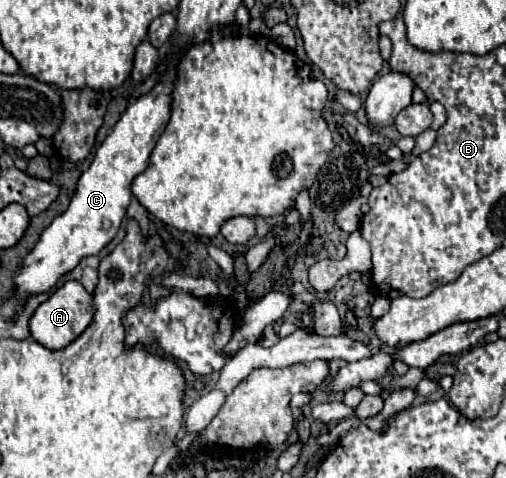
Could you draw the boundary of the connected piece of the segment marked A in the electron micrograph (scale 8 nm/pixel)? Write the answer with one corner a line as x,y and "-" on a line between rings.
66,281
60,285
44,303
40,303
30,317
30,335
48,349
62,349
70,345
92,321
94,303
92,295
82,287
80,281

